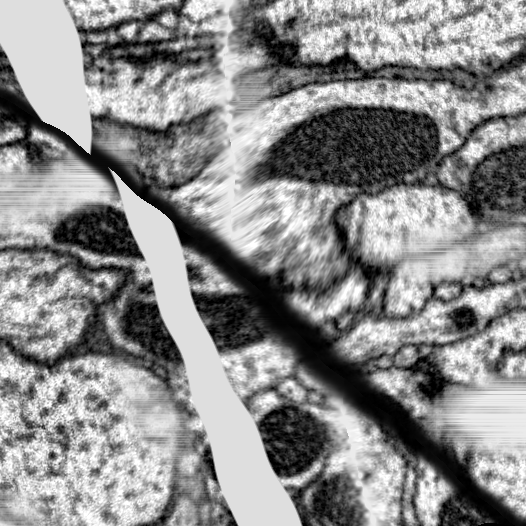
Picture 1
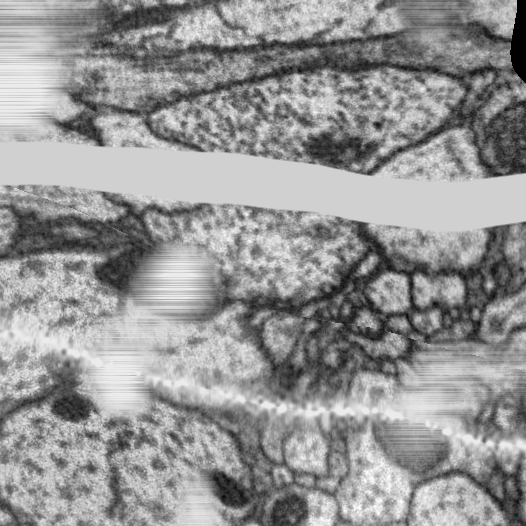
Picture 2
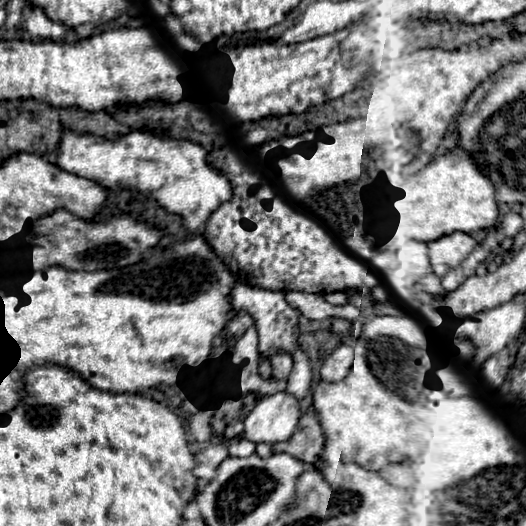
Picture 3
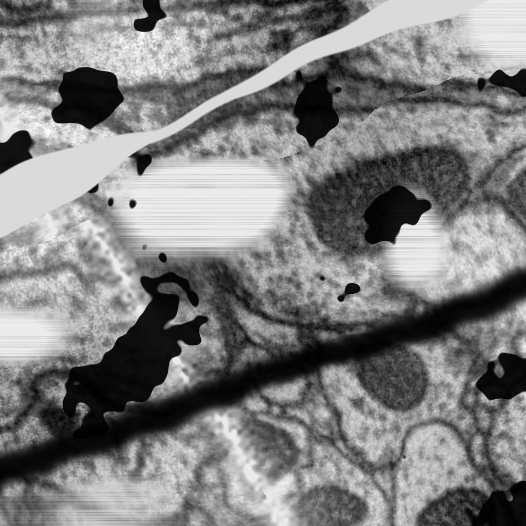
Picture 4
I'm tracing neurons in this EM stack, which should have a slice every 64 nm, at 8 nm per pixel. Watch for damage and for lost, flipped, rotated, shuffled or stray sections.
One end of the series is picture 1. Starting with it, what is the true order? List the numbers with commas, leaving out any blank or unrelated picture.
1, 4, 3, 2

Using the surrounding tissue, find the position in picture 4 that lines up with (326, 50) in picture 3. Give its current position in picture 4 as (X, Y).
(312, 9)

